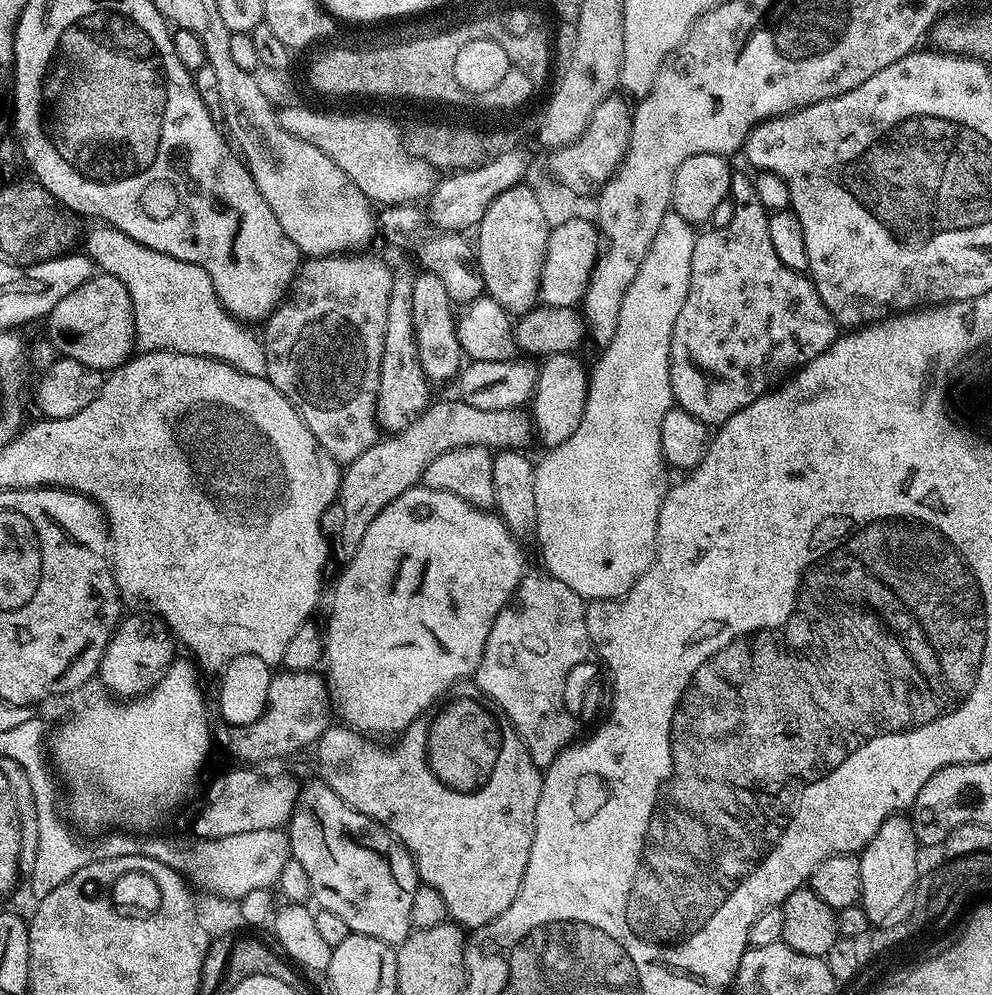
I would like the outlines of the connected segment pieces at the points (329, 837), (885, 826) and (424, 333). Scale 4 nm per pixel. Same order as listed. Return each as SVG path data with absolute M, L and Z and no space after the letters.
M313 778L308 785L305 783L301 787L286 831L292 847L292 859L302 862L310 878L312 900L346 921L349 933L378 938L387 944L399 946L413 931L410 905L414 902L414 890L418 887L416 867L404 845L377 820L354 810L345 800L338 798L338 794L334 794L329 784Z
M893 814L878 826L878 834L859 853L862 866L862 890L860 891L861 908L866 910L868 923L880 926L889 919L891 912L896 912L913 895L916 879L921 871L920 860L916 857L918 841L912 829L911 819L904 814Z
M416 276L412 303L416 349L424 377L433 385L440 384L443 380L455 381L462 367L462 353L456 333L457 317L454 312L452 316L452 308L454 309L454 302L446 294L446 286L442 286L442 281L437 276Z

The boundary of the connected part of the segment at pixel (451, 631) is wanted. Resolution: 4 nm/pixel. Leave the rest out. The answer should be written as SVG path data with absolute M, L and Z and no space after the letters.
M417 486L406 490L406 494L398 494L398 498L394 498L394 502L390 502L390 506L386 506L386 510L382 510L382 514L374 518L374 522L370 522L366 535L362 538L362 546L358 546L358 554L354 554L354 558L343 565L344 573L336 580L336 589L332 592L332 613L328 616L328 628L326 624L324 637L326 668L328 664L328 672L326 671L328 691L332 697L335 715L339 719L341 716L344 719L341 721L347 727L357 730L406 729L417 717L425 715L449 689L456 686L451 684L458 683L463 676L471 677L475 673L482 660L482 650L490 634L490 626L494 626L500 611L509 607L520 581L526 575L524 558L516 544L519 544L517 539L495 511L475 508L473 504L454 494L427 486Z

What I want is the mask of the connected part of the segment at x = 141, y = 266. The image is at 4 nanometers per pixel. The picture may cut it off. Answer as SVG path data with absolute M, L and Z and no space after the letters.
M111 226L96 227L100 228L94 229L88 236L87 255L92 257L95 267L101 273L118 278L118 282L126 286L132 299L136 323L136 348L140 352L181 352L195 356L209 356L215 360L225 360L239 372L267 377L263 343L258 339L257 333L255 336L248 329L251 327L241 326L241 323L220 305L210 274L206 274L202 266L187 264L178 258L167 256L164 252L150 250L144 244L134 242L134 238L130 238L125 232L119 232Z

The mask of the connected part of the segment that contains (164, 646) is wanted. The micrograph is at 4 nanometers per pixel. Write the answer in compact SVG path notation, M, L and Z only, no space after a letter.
M125 615L117 624L116 631L113 632L104 651L98 680L105 684L101 684L105 689L119 697L135 698L146 692L164 675L165 668L174 659L174 653L172 653L174 637L168 631L167 624L158 615L149 615Z

